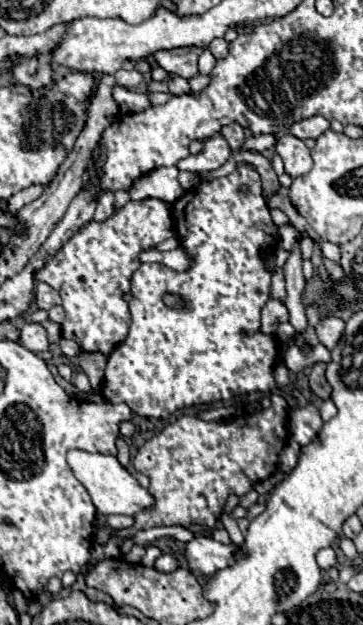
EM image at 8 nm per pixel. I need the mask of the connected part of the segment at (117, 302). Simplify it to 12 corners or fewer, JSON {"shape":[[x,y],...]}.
{"shape":[[165,200],[89,222],[37,272],[63,338],[109,354],[137,254],[173,236]]}

